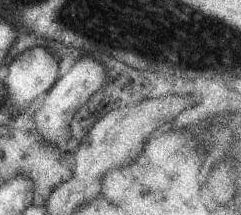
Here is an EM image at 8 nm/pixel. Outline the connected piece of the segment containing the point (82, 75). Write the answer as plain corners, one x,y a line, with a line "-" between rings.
93,56
81,58
73,68
57,79
57,82
49,89
49,96
45,98
43,105
39,108
30,121
30,127
35,128
46,141
53,143
59,139
70,138
71,118
77,107
85,104
98,90
101,90
107,80
107,68
105,64
97,62

